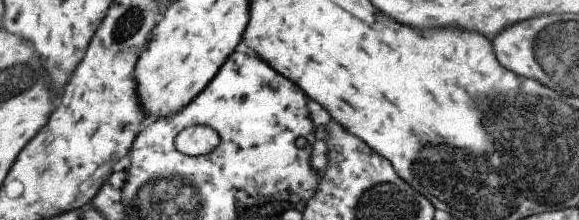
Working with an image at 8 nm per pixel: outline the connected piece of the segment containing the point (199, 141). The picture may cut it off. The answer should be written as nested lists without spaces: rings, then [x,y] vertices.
[[[191,125],[176,139],[177,150],[188,156],[212,154],[219,144],[221,136],[215,128],[207,125]]]

